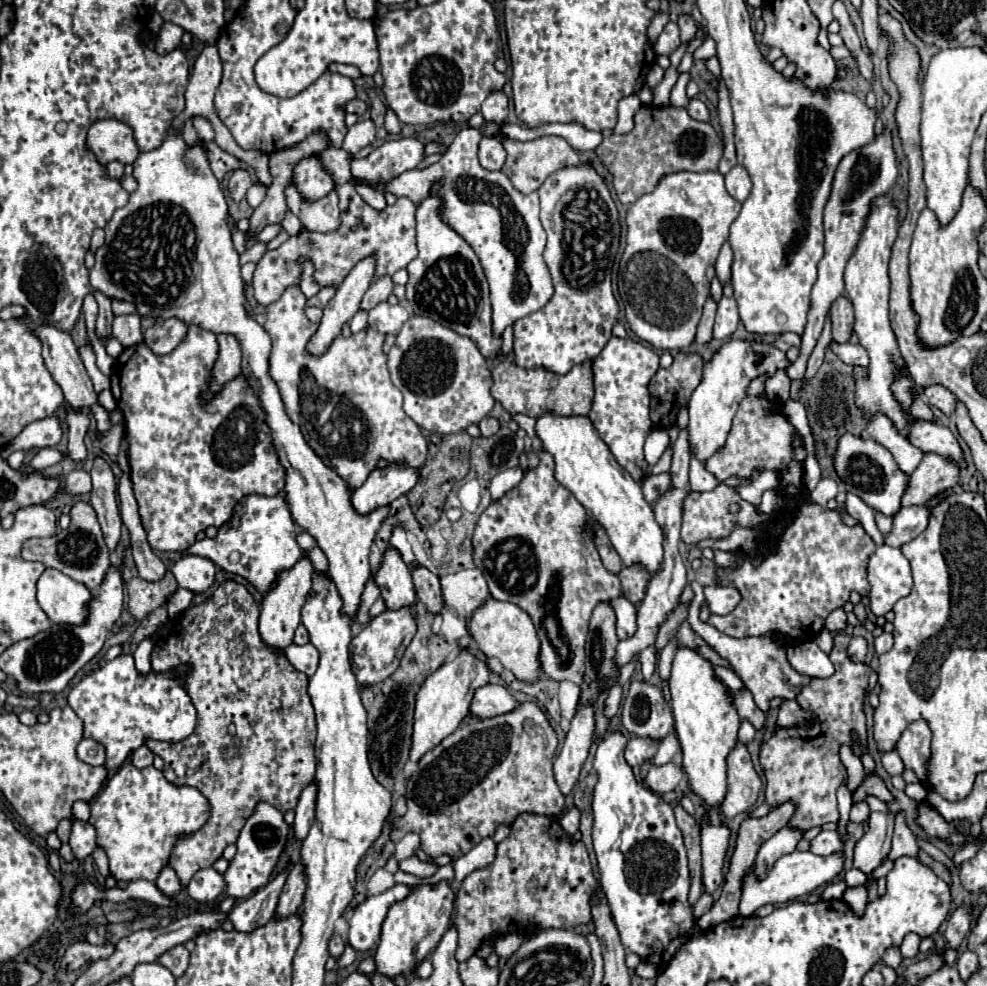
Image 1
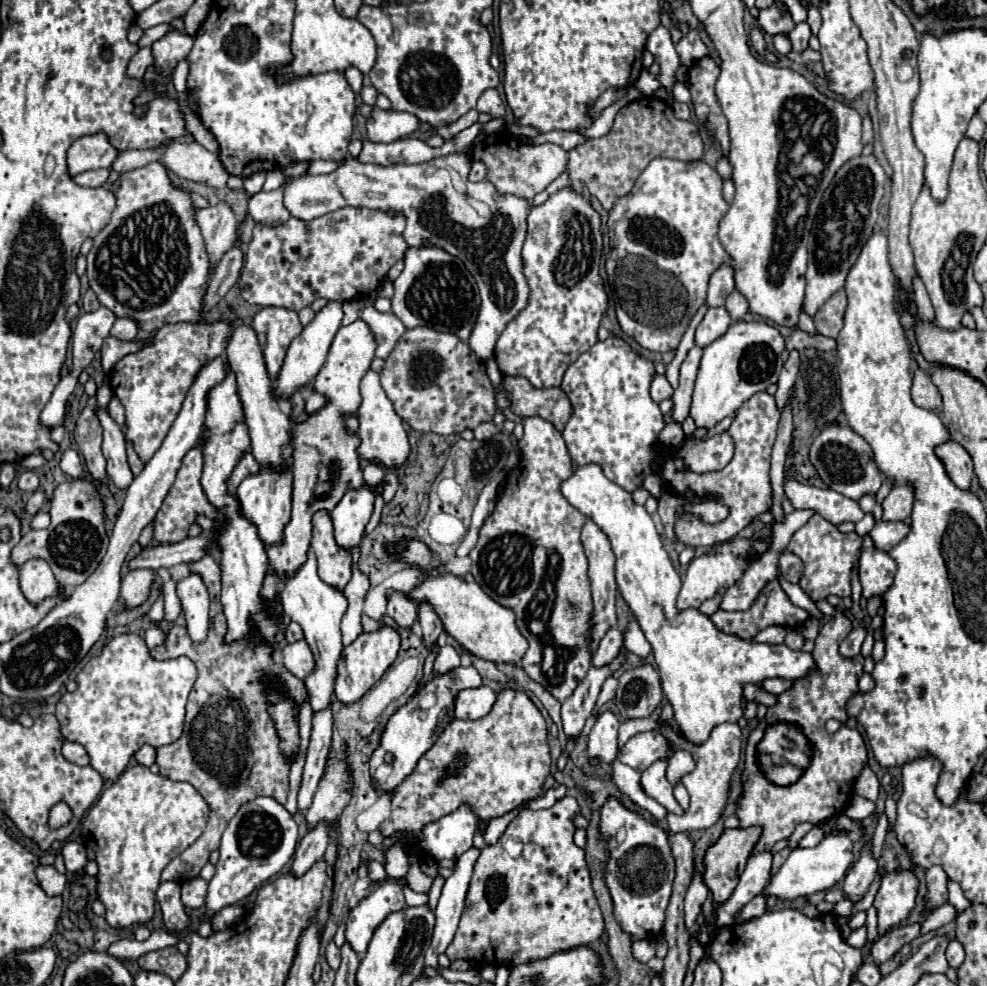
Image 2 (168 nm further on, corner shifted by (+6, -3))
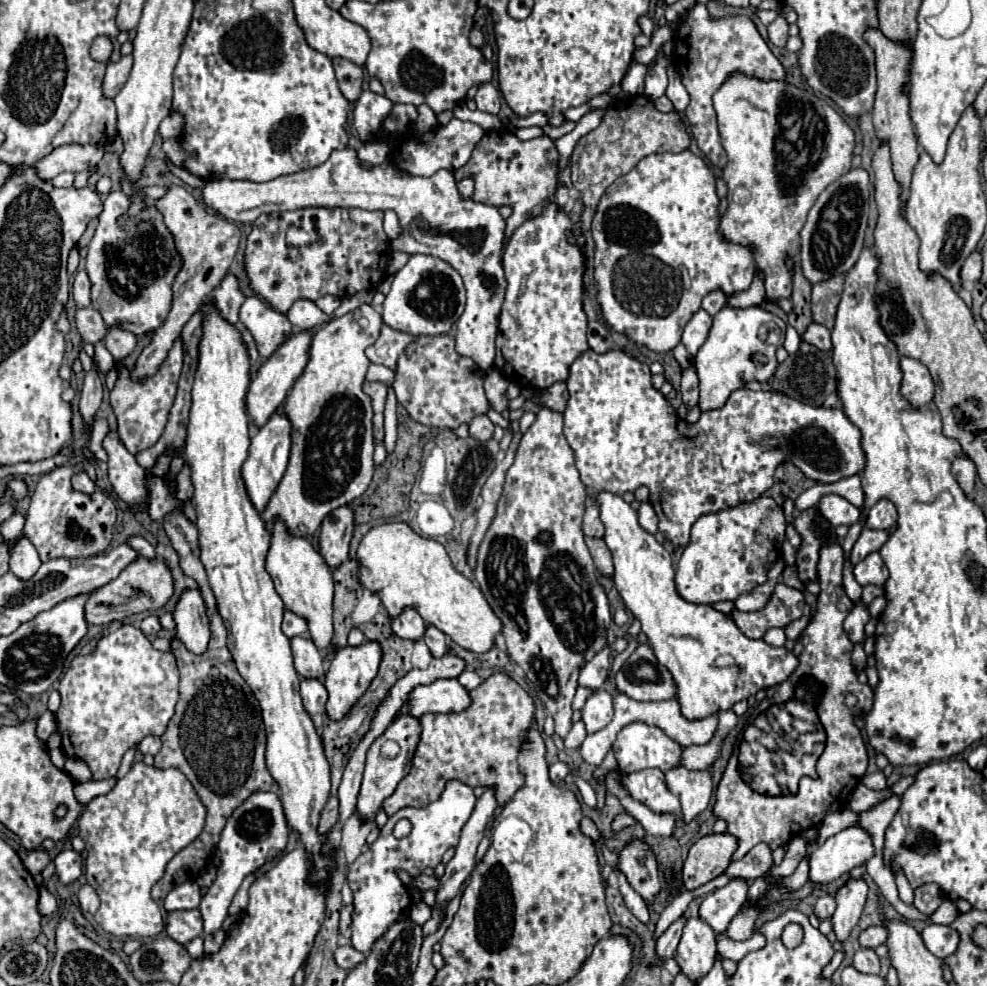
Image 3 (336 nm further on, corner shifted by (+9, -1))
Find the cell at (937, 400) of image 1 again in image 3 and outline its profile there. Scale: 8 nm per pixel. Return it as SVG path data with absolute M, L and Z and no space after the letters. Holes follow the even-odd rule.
M901 356L899 368L903 372L901 378L901 396L915 408L927 406L933 400L933 380L929 370L913 358Z

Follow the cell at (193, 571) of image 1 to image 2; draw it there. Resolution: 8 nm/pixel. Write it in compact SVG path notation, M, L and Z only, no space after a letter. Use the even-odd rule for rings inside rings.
M192 572L190 576L186 576L184 580L176 584L176 592L182 602L182 610L186 614L186 628L188 628L190 638L196 644L204 642L206 632L208 632L210 600L208 600L208 592L202 578Z

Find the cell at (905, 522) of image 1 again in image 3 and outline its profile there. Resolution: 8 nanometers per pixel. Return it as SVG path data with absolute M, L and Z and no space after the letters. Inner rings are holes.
M863 528L861 536L857 538L853 550L851 550L851 564L855 566L857 562L861 562L867 554L877 552L885 542L887 542L887 532L885 530L871 530L871 528Z

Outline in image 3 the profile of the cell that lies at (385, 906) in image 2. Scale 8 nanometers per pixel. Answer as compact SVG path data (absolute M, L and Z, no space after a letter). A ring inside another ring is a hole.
M451 780L447 782L443 794L423 806L423 808L413 808L407 806L393 816L389 816L387 824L381 828L379 838L369 846L367 852L363 852L349 870L349 884L353 890L353 948L357 948L363 954L369 954L373 944L389 930L389 926L399 918L399 914L411 906L411 894L407 892L405 884L399 880L397 872L407 872L411 878L419 876L425 868L437 866L445 854L445 850L453 844L457 846L459 834L463 824L469 820L471 812L475 808L475 794L473 788L467 786L465 782ZM407 818L413 824L413 830L407 838L397 840L393 836L393 826L397 820Z

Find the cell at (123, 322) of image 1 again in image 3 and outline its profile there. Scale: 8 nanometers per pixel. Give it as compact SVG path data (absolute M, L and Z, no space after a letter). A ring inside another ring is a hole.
M113 328L105 336L105 348L111 352L117 364L135 350L135 344L137 344L137 338L131 332L125 332L121 328Z

